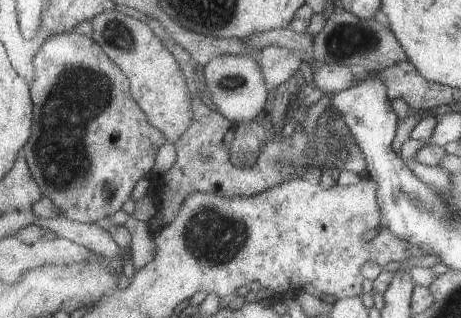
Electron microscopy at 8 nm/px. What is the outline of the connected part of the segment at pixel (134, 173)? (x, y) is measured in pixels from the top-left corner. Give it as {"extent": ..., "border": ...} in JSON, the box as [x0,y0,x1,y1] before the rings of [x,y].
{"extent":[22,32,168,224],"border":[[[69,32],[68,34],[50,35],[35,55],[35,80],[31,85],[31,96],[33,99],[33,118],[34,125],[32,126],[32,137],[28,140],[28,145],[24,147],[22,153],[28,160],[33,176],[42,188],[43,195],[48,196],[61,209],[61,215],[65,218],[76,220],[77,222],[84,222],[85,224],[93,224],[104,217],[111,218],[116,215],[124,203],[128,199],[132,199],[132,193],[138,185],[140,179],[149,178],[150,173],[154,172],[154,165],[156,165],[156,153],[162,145],[168,143],[166,134],[157,127],[154,127],[149,122],[149,117],[146,112],[140,107],[140,104],[133,98],[131,92],[131,83],[124,70],[112,61],[112,58],[104,51],[104,48],[91,36],[86,34],[78,34],[76,32]]]}

